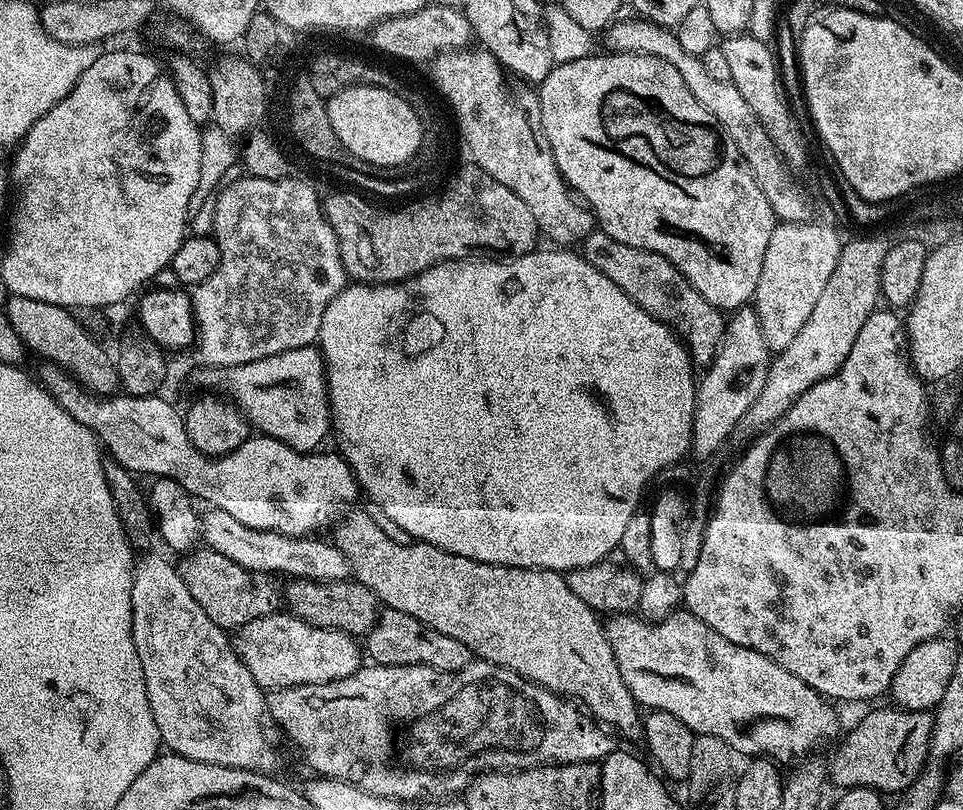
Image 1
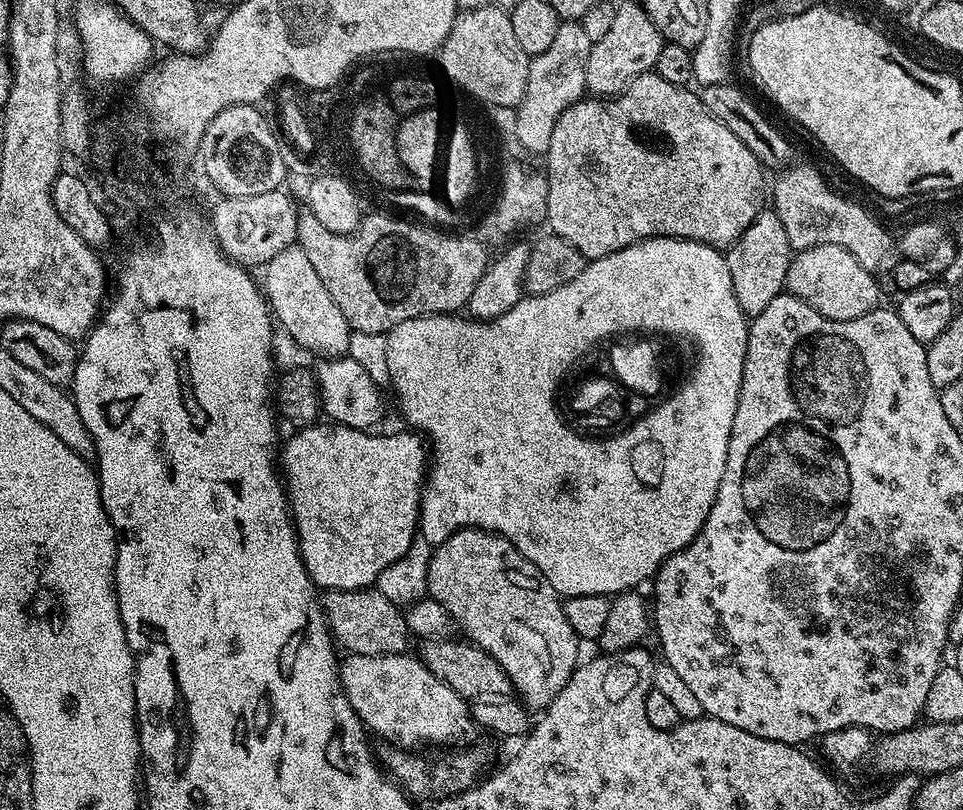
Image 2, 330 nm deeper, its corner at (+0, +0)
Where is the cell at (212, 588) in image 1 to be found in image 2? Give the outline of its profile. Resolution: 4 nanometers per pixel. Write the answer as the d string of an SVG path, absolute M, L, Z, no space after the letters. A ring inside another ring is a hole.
M374 586L359 588L357 592L325 591L322 596L324 619L328 621L328 631L331 632L333 641L345 653L353 656L402 656L409 651L408 640L410 633L405 620L405 613L386 594L379 592Z

